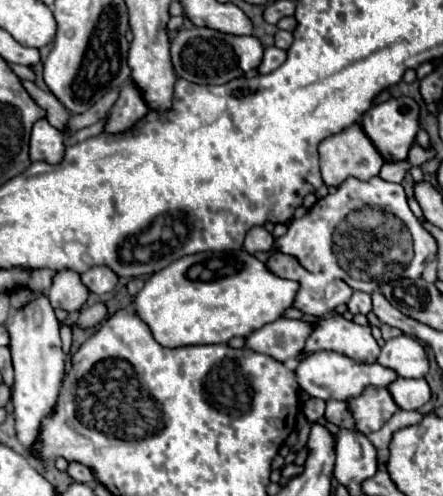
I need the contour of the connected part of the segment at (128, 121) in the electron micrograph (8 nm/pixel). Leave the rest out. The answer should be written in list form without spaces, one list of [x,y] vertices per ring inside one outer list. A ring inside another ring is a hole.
[[[131,83],[127,87],[121,89],[121,95],[117,99],[117,103],[113,105],[107,123],[103,127],[103,133],[125,133],[129,131],[141,117],[145,117],[147,113],[147,105],[141,99],[139,89]]]

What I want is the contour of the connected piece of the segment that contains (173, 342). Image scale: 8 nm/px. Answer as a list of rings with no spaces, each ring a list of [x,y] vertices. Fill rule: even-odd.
[[[245,249],[239,251],[209,251],[181,257],[147,279],[145,287],[135,295],[137,315],[151,327],[153,337],[163,347],[227,343],[233,337],[249,337],[267,323],[277,321],[293,305],[299,291],[297,281],[277,277],[269,267]]]

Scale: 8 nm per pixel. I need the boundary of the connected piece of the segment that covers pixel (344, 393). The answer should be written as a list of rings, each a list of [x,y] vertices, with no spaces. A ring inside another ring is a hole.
[[[333,351],[315,353],[313,357],[307,357],[305,361],[301,361],[297,365],[295,373],[297,373],[301,389],[309,397],[317,397],[317,399],[323,399],[323,401],[331,401],[331,399],[347,401],[351,397],[361,395],[367,387],[389,389],[389,385],[399,377],[393,369],[383,367],[379,363],[363,363],[363,361],[351,359],[351,357],[341,355],[341,353],[333,353]]]

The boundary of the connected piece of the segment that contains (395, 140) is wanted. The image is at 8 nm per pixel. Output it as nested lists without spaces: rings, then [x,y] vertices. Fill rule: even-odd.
[[[409,97],[389,99],[385,103],[373,105],[363,115],[361,127],[385,161],[403,161],[411,149],[411,143],[415,141],[417,131],[419,131],[419,105]]]

